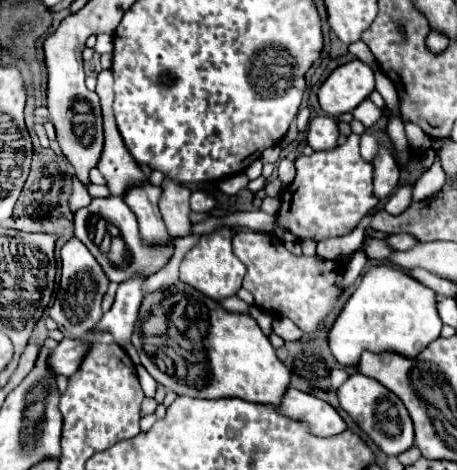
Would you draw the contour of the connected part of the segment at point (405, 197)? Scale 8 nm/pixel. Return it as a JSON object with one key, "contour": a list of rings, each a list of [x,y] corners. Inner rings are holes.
{"contour":[[[413,184],[403,186],[403,188],[399,188],[399,190],[395,190],[391,194],[391,198],[389,198],[389,214],[401,214],[403,210],[409,208],[409,204],[411,204],[411,186]]]}

